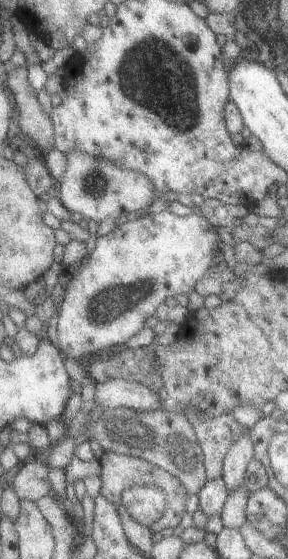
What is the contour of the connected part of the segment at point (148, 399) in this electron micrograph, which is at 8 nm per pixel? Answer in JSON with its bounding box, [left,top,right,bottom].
[94,378,160,411]

